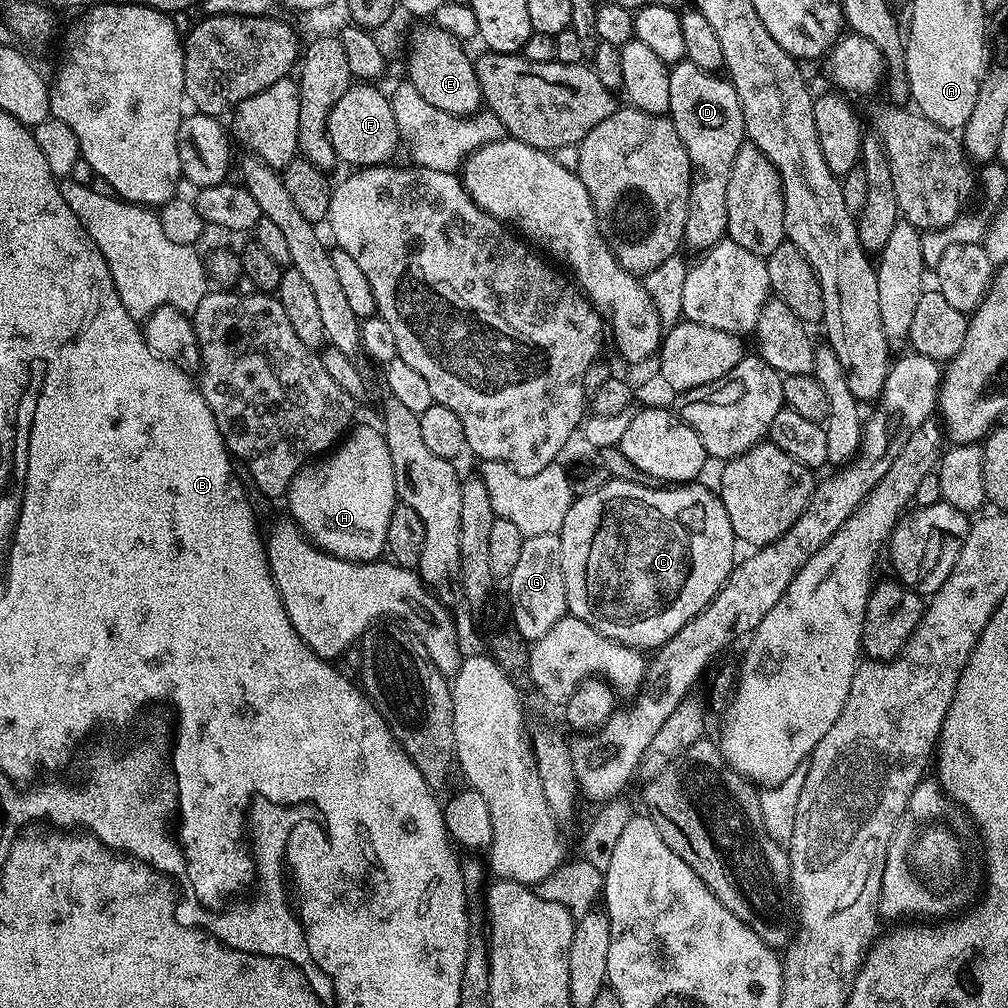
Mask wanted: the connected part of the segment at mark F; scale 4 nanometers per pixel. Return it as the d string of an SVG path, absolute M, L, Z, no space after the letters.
M360 82L348 89L332 108L328 119L328 137L341 161L352 166L384 166L402 143L400 127L394 118L391 99L368 82Z

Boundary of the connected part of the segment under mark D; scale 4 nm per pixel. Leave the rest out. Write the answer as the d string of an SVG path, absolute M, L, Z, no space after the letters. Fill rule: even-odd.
M681 62L669 71L668 77L670 123L680 135L680 141L688 152L692 185L688 195L684 244L687 247L707 250L713 248L719 240L725 239L728 231L726 190L734 158L746 140L744 111L740 108L740 99L731 79L723 75L703 72L691 62Z

